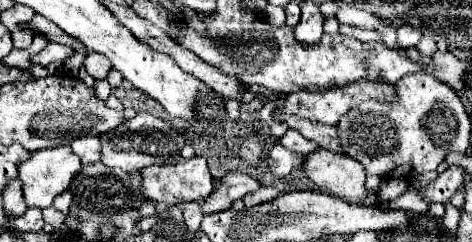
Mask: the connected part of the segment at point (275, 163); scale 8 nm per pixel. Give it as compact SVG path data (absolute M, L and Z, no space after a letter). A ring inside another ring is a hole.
M275 145L269 149L269 169L279 177L289 175L293 169L299 169L301 165L303 165L303 155L291 153L281 145Z

